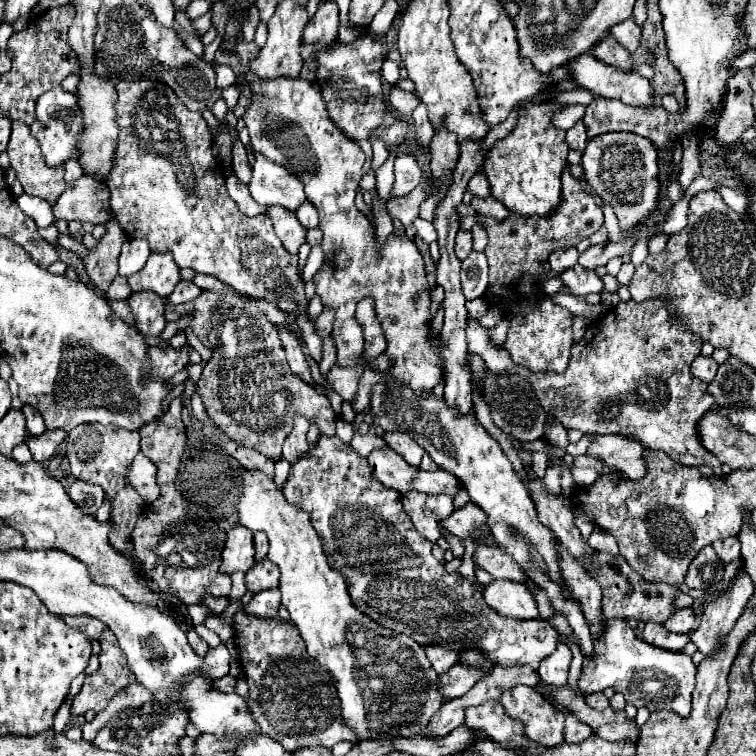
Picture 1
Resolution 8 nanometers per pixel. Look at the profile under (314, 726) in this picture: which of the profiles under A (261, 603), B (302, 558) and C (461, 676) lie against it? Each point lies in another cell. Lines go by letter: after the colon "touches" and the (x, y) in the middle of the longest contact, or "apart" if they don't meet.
A: touches (257, 617)
B: touches (328, 676)
C: apart

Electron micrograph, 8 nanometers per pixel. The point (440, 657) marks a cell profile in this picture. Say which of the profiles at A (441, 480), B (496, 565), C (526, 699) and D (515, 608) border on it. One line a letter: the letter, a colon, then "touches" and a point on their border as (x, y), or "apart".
A: apart
B: apart
C: apart
D: apart

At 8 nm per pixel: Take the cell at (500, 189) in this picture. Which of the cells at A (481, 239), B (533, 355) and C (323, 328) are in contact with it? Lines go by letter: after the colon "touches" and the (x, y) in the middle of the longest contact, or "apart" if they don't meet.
A: apart
B: touches (556, 207)
C: apart

